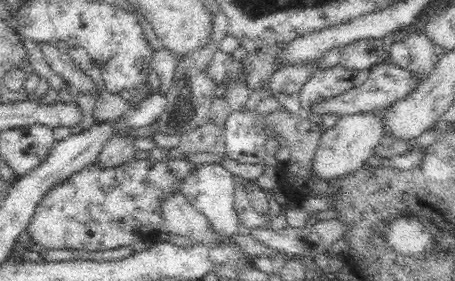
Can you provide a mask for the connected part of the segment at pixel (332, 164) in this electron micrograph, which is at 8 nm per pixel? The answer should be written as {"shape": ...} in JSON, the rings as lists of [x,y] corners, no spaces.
{"shape":[[[382,108],[380,112],[356,112],[353,115],[341,116],[340,120],[330,130],[321,135],[317,151],[315,152],[312,173],[318,179],[336,179],[360,169],[362,164],[365,164],[368,158],[375,153],[374,150],[380,144],[380,139],[387,134],[385,124],[383,123],[383,112],[386,109]]]}

